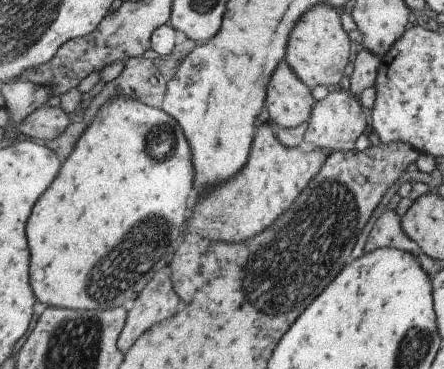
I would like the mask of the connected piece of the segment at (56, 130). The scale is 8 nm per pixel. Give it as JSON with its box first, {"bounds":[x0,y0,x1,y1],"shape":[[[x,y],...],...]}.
{"bounds":[18,106,76,143],"shape":[[[43,106],[22,121],[18,129],[22,129],[22,133],[28,137],[46,143],[60,137],[76,118],[75,114],[66,113],[59,106]]]}

